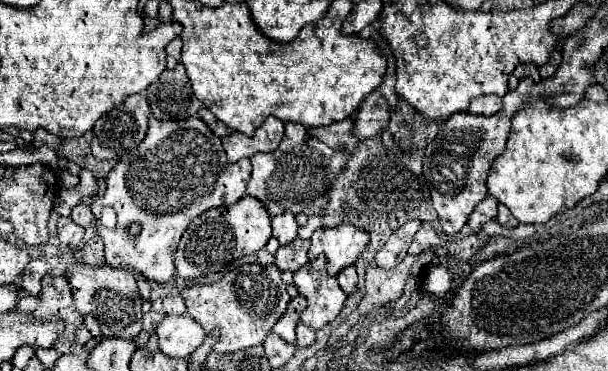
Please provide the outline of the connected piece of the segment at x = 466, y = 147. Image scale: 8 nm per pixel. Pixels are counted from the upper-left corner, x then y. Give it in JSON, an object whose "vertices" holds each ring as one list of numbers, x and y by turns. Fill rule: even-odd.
{"vertices":[[513,91,505,95,507,107,491,117,477,117,469,113,453,113,445,123,441,123,437,135,423,153,423,177,431,191,433,207,439,215,441,227,447,235,457,235,463,225,467,223,469,215,473,213,475,205,479,203,479,197,485,199,487,195,487,173,491,169,491,163,497,155,503,153,507,135,511,131,511,117,515,113,513,95,519,95,519,107,523,103,523,91]]}

